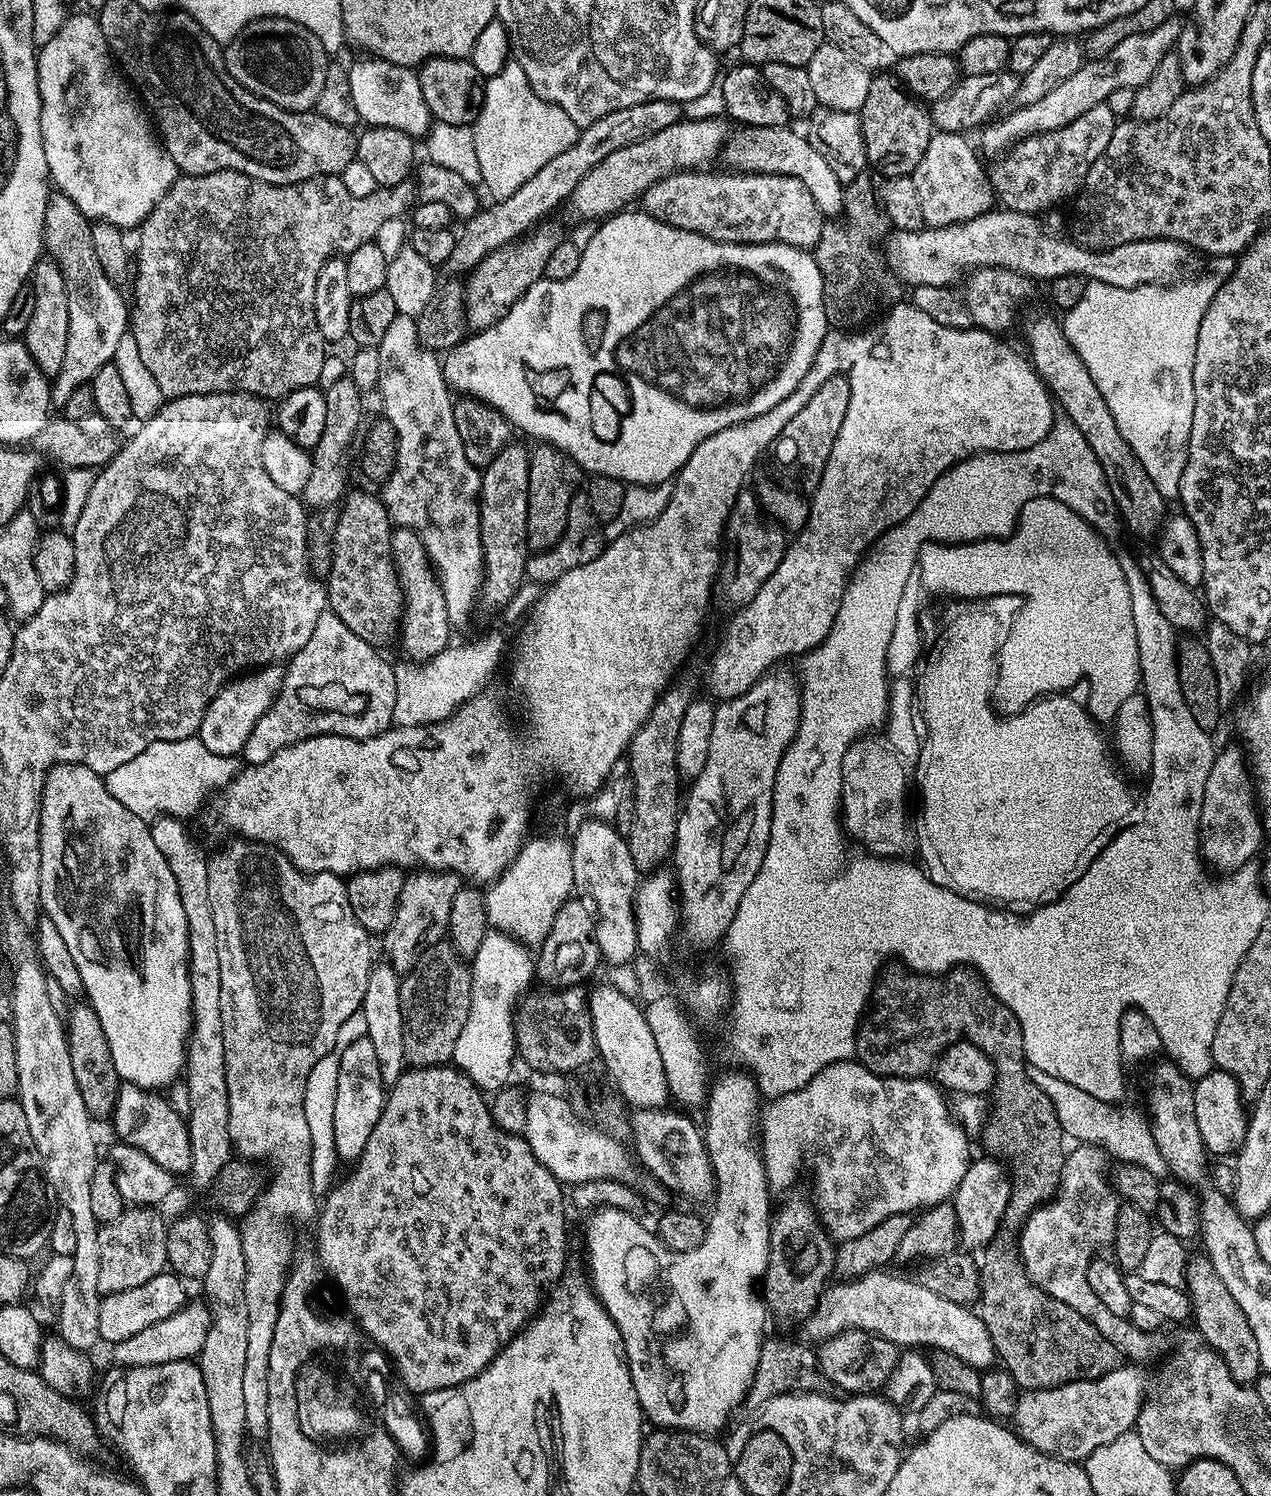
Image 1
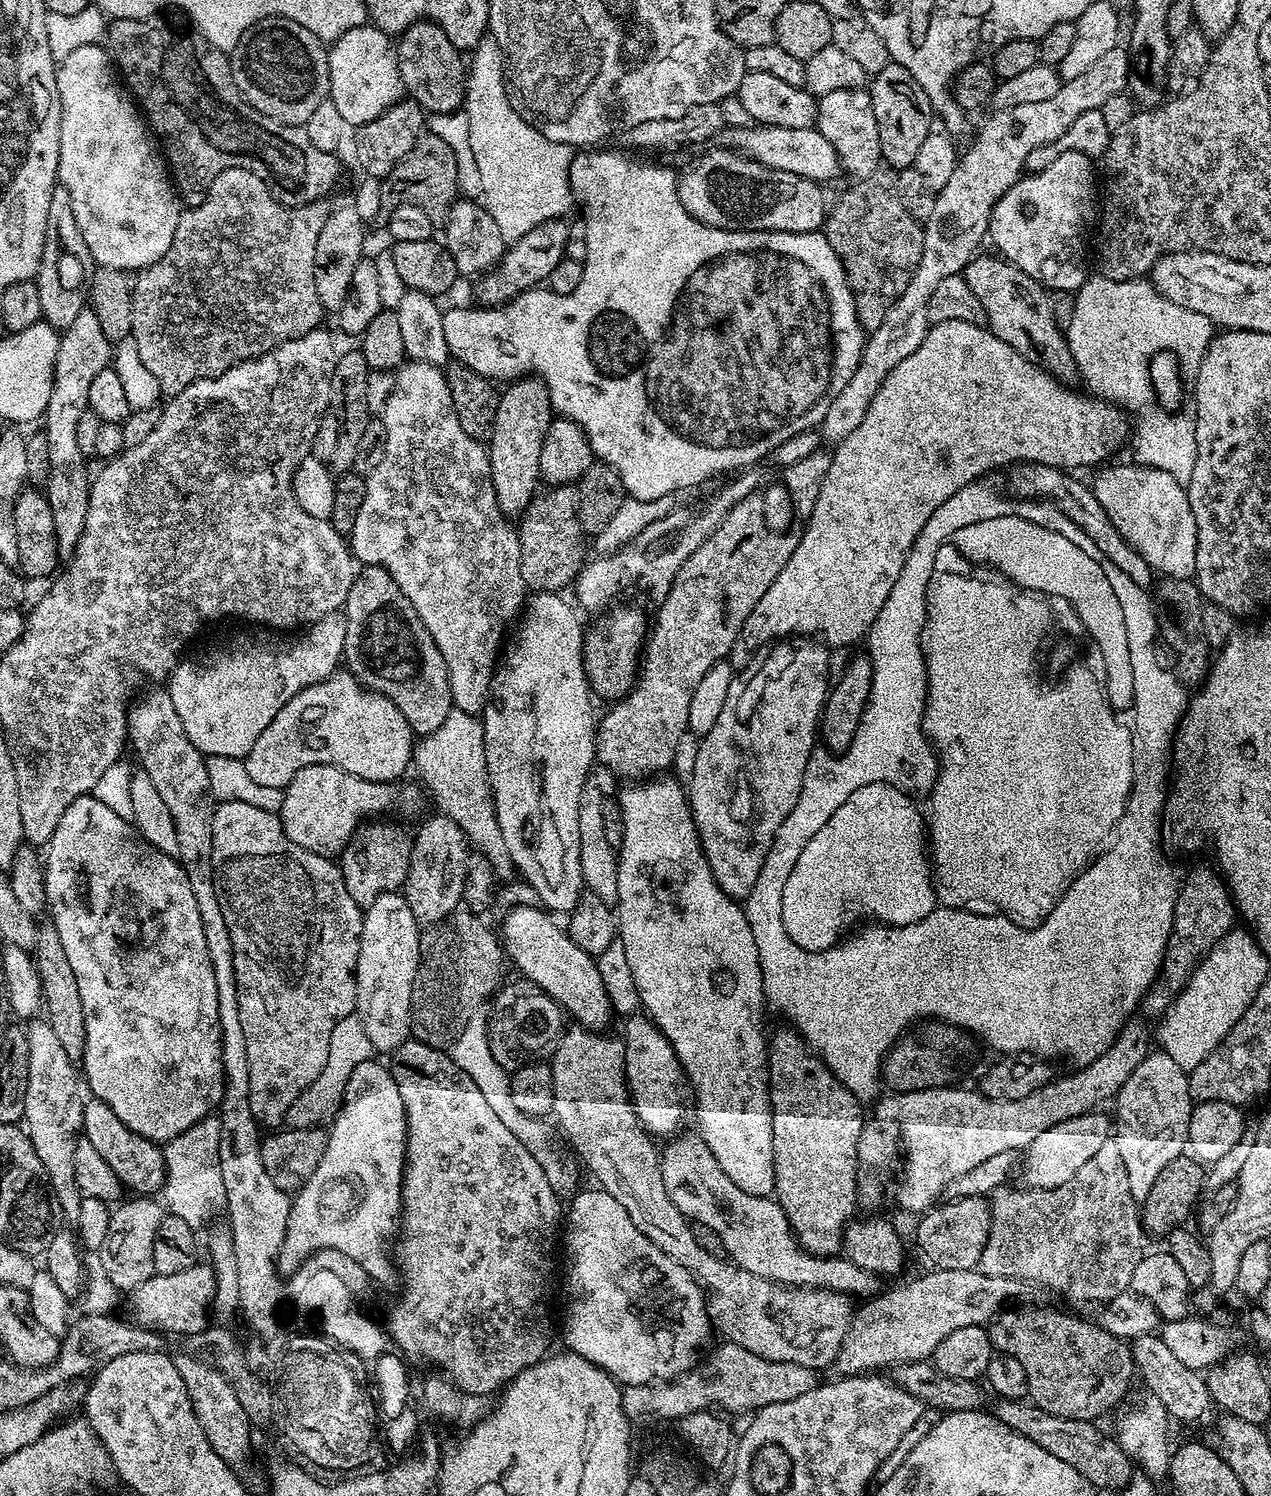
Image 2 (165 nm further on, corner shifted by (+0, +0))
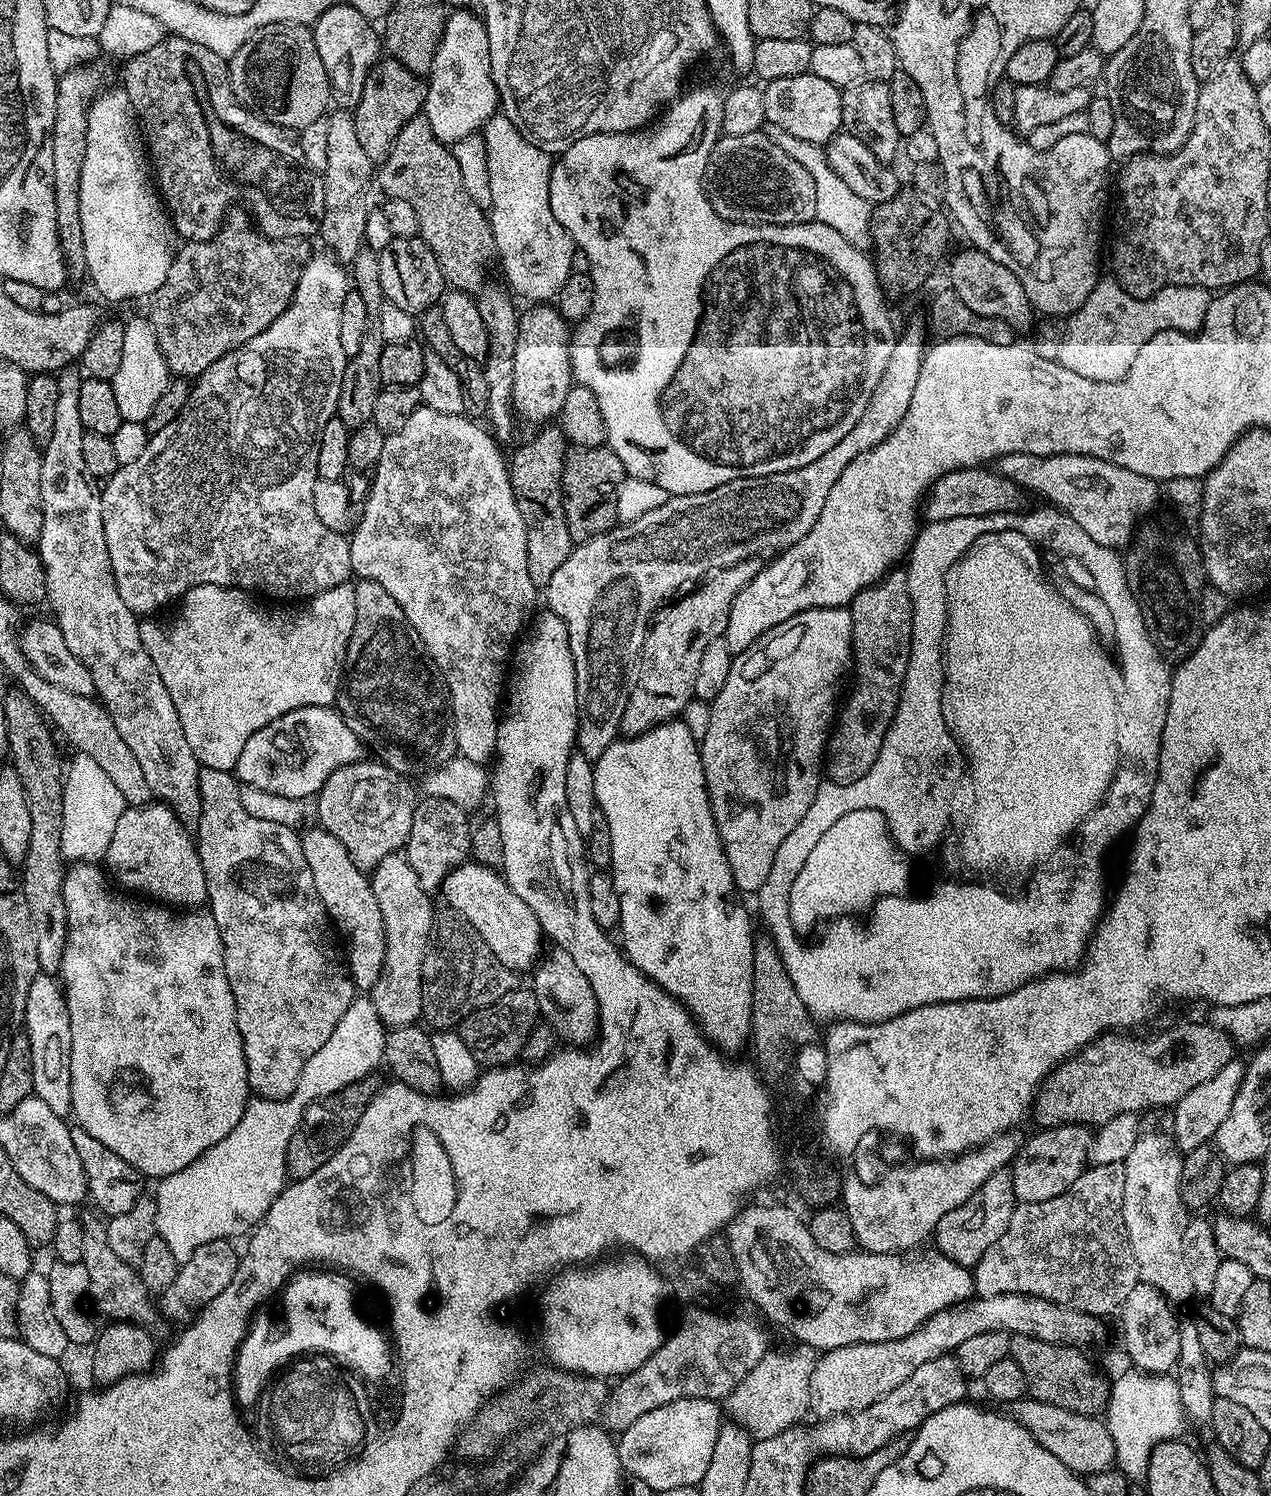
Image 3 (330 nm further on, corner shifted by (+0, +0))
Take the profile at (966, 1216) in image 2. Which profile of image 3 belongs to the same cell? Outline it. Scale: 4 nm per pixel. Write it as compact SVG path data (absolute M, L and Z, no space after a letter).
M1011 1171L994 1173L986 1182L982 1182L982 1186L978 1186L978 1190L974 1190L974 1194L970 1194L970 1198L966 1198L966 1202L962 1202L962 1206L950 1210L950 1214L938 1222L934 1233L935 1251L950 1258L950 1262L958 1262L958 1266L975 1269L982 1254L986 1254L986 1250L990 1250L990 1246L994 1246L994 1242L1006 1234L1006 1226L1010 1226L1017 1203Z

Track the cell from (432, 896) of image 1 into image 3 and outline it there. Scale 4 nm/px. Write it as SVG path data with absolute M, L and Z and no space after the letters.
M424 798L414 810L414 822L410 822L410 838L406 845L406 855L410 866L414 866L414 874L418 874L418 882L422 882L422 890L436 894L444 887L444 879L451 874L453 868L465 863L472 851L473 825L468 824L469 813L448 799Z

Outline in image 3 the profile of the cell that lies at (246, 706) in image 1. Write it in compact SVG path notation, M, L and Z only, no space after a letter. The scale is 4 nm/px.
M351 583L339 584L322 594L310 596L299 606L277 606L272 602L261 602L253 593L246 592L242 588L203 584L186 590L178 601L178 607L180 609L177 610L176 617L172 621L156 620L160 618L141 619L140 637L142 646L146 646L146 654L150 654L150 662L154 662L154 670L158 670L162 683L170 694L170 702L174 702L174 710L178 710L178 722L182 722L182 734L186 734L186 742L190 742L190 750L194 750L194 758L201 768L232 772L242 754L242 749L246 747L246 742L250 742L250 737L258 734L262 726L299 708L306 706L326 708L337 703L338 693L342 688L344 655L348 653L350 634L354 630L354 587Z

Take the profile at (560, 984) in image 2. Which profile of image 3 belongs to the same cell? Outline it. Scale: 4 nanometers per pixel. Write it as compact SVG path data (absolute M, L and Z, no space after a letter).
M475 862L458 865L444 879L443 896L443 903L447 907L462 914L462 918L466 918L466 922L470 922L470 926L474 926L474 930L482 934L482 942L486 942L486 946L494 950L502 966L511 968L517 974L523 974L541 959L542 933L538 918L534 910L530 910L530 906L526 906L526 902L522 902L522 898L518 898L514 890L510 890L507 880L497 869Z

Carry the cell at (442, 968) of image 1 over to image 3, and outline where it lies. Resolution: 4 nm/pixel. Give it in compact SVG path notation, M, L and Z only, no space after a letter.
M445 907L443 911L435 913L428 949L422 962L422 1020L432 1030L455 1029L472 1012L498 1002L502 994L513 992L518 987L517 973L498 962L494 950L482 942L482 934L478 934L478 930L474 930L474 926L470 926L470 922L466 922L466 918L453 908Z

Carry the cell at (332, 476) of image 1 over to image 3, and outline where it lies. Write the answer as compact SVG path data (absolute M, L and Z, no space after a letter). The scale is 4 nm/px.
M364 246L350 262L350 284L360 295L362 302L366 302L367 322L366 335L362 338L361 349L358 354L349 357L346 370L342 374L341 389L338 392L336 415L349 430L371 421L374 402L378 398L380 389L384 386L379 373L379 359L382 358L382 350L385 345L379 316L380 306L385 301L382 278L378 274L379 261L379 255L371 247Z

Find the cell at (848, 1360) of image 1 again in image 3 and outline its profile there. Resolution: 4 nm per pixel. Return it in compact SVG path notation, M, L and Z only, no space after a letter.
M1031 1398L1015 1400L1007 1405L1007 1415L1017 1420L1062 1466L1066 1466L1081 1478L1107 1472L1116 1463L1114 1438L1110 1438L1107 1423L1099 1415L1087 1416L1062 1406L1050 1406L1050 1402L1038 1402Z

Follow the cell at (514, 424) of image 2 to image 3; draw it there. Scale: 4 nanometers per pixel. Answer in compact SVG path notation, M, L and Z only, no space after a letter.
M536 302L528 313L520 316L518 326L518 346L514 350L514 394L512 395L512 411L532 426L544 426L551 418L559 417L562 402L566 402L566 394L570 394L572 379L572 349L570 347L569 321L560 317L560 312L548 302Z

